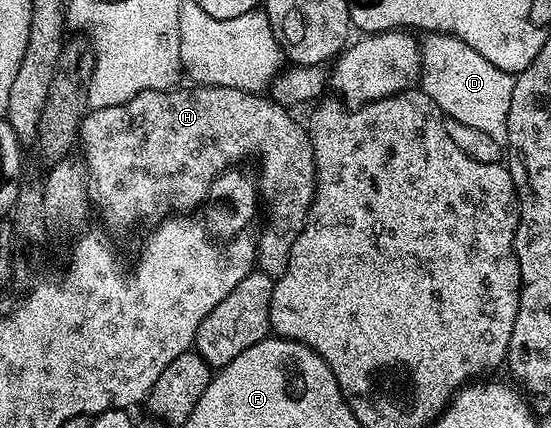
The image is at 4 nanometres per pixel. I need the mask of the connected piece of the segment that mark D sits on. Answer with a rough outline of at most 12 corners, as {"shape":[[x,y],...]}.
{"shape":[[448,33],[420,44],[422,92],[508,142],[515,74]]}

